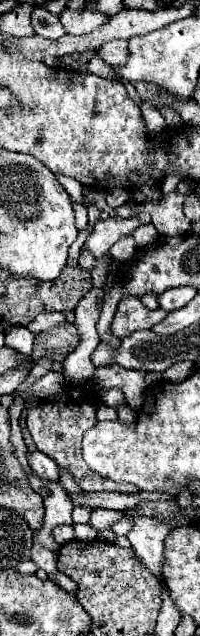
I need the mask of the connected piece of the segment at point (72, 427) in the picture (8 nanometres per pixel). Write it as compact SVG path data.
M68 385L60 395L42 399L36 407L30 409L30 415L26 417L28 431L38 447L38 451L52 457L58 467L70 469L76 483L82 487L82 491L118 491L118 493L138 493L136 485L130 483L116 483L108 481L104 477L98 477L98 473L91 470L82 456L80 441L86 429L90 429L96 419L96 397L94 391L90 393L90 385Z

